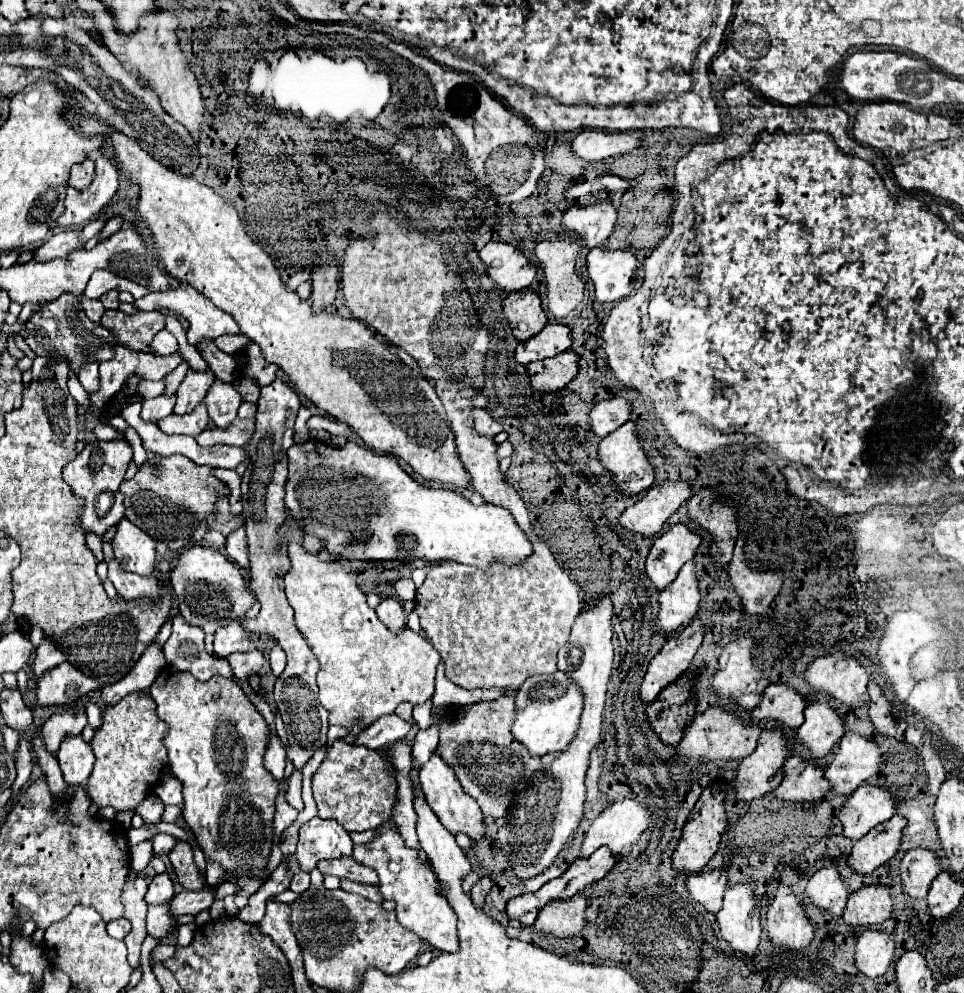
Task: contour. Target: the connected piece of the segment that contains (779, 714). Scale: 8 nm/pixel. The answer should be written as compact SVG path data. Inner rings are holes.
M769 684L763 692L763 698L757 708L751 712L753 724L773 722L787 724L787 728L799 728L803 724L803 708L805 700L793 688L783 684Z

